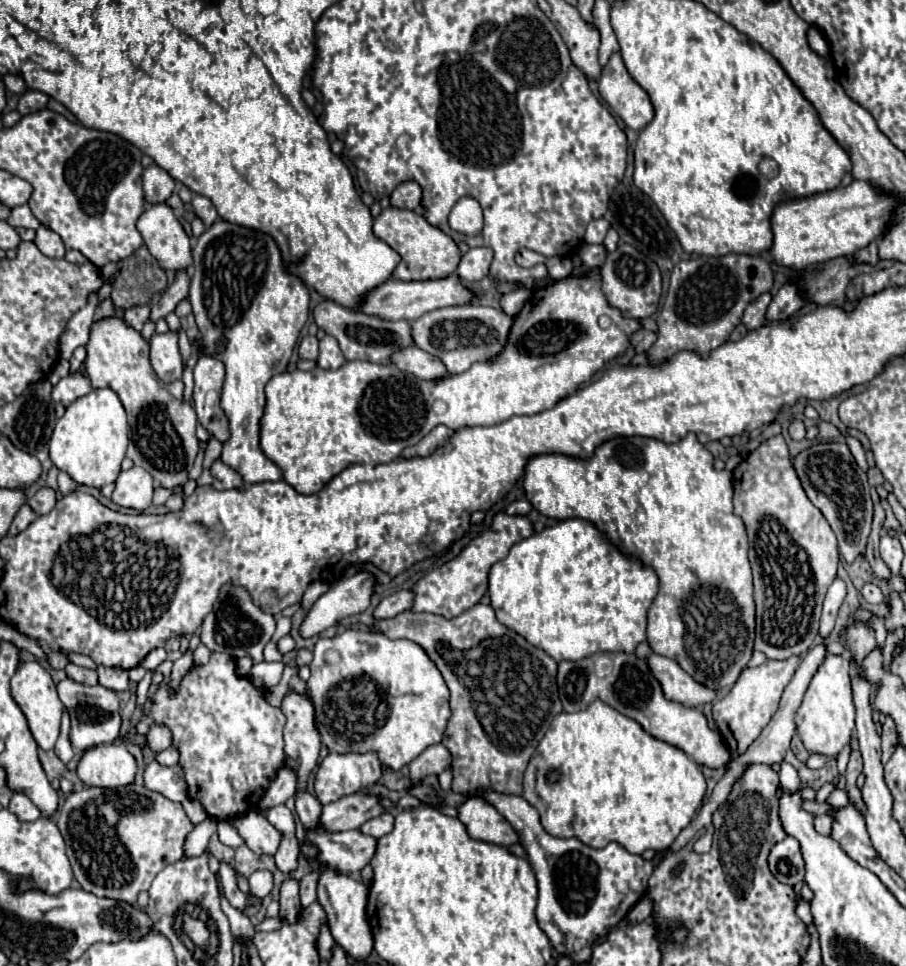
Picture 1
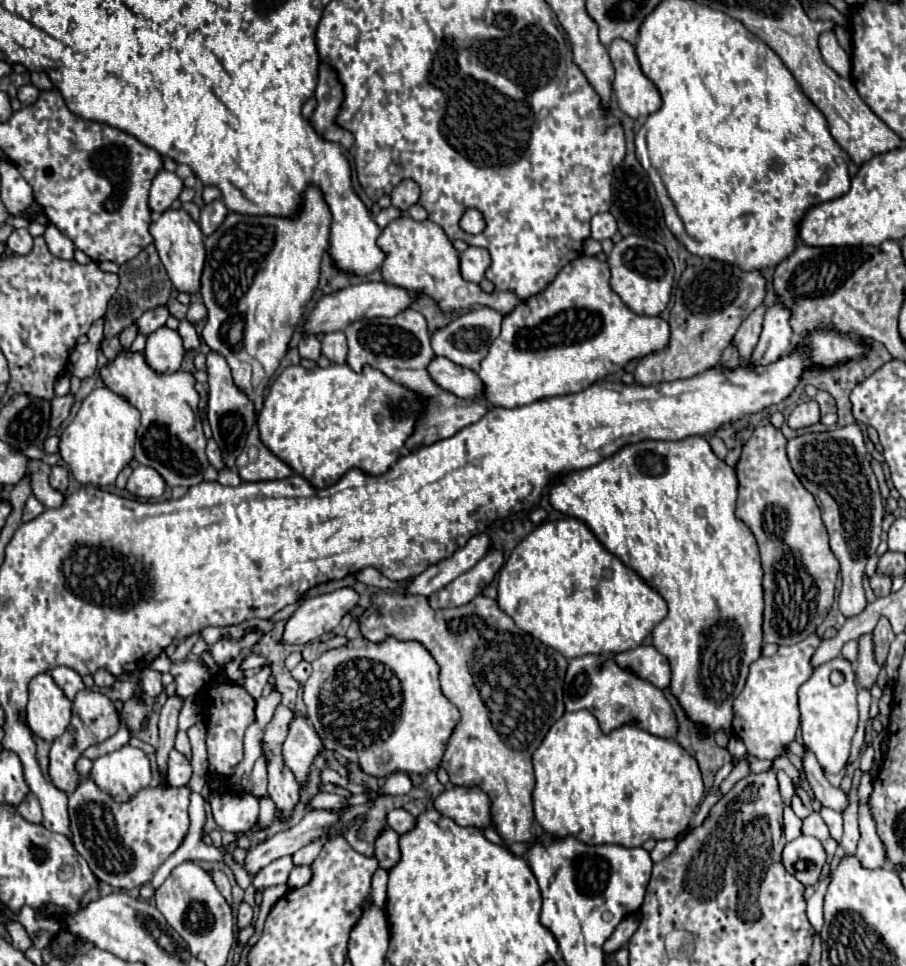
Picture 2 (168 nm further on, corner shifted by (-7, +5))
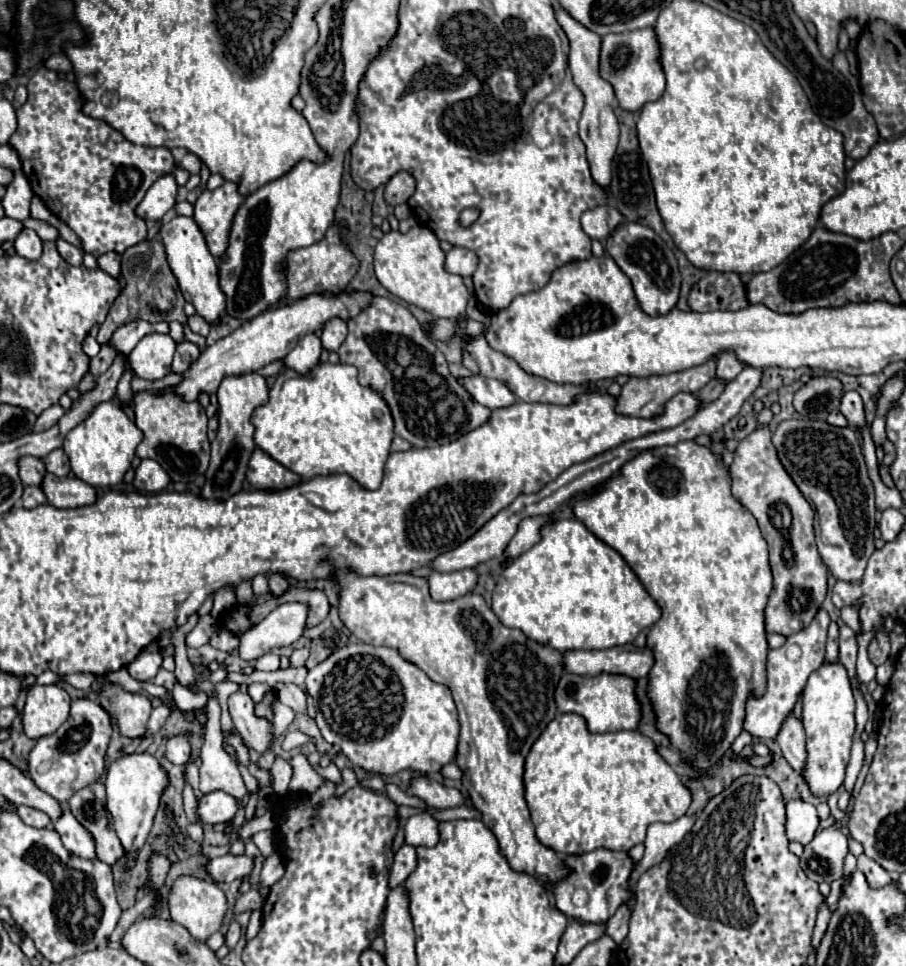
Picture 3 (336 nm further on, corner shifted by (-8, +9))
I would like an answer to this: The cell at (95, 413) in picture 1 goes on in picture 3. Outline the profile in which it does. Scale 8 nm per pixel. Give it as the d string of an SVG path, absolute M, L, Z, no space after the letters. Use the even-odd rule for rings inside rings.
M101 402L85 422L75 426L65 436L63 450L69 456L71 472L79 480L95 488L113 488L123 482L123 476L131 468L135 448L141 440L143 432L127 418L127 414L115 402Z

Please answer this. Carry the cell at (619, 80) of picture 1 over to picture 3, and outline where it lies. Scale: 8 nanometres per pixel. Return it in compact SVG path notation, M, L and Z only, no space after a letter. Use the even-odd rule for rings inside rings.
M653 28L631 30L623 34L607 34L601 40L601 58L599 74L607 80L613 90L619 106L625 110L641 110L643 104L657 100L665 90L665 74L659 62L659 40L655 38Z

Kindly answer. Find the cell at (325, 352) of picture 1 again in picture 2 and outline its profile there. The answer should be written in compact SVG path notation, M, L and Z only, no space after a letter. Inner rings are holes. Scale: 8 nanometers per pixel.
M330 332L324 336L322 340L322 354L336 364L344 364L346 362L346 336L344 332Z

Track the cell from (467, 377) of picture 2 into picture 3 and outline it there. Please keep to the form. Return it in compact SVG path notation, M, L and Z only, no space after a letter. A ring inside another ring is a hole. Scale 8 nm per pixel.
M471 376L461 382L465 390L483 406L497 410L497 408L507 408L515 402L515 394L511 390L493 378L483 378L483 376Z

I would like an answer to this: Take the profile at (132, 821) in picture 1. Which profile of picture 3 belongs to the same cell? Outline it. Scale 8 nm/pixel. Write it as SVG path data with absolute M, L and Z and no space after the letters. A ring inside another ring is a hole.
M89 784L69 798L71 814L93 834L97 858L105 864L115 864L125 856L125 850L115 834L109 812L105 808L105 786Z

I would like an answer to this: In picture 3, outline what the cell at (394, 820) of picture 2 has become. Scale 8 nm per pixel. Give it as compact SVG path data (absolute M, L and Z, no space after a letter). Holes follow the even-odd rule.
M427 812L411 816L405 824L405 842L415 848L435 846L439 842L439 822Z

